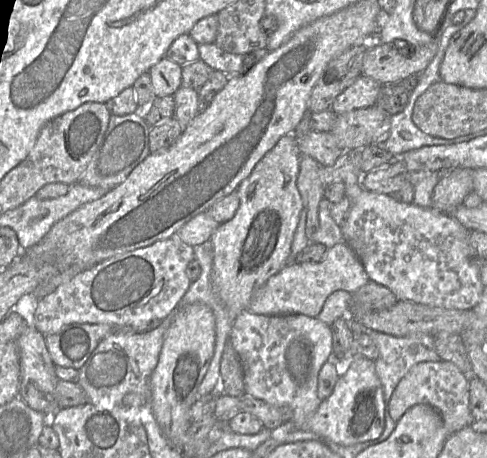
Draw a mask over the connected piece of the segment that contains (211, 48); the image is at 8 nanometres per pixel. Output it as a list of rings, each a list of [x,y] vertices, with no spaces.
[[[215,43],[198,44],[199,57],[213,70],[229,76],[242,74],[254,66],[265,54],[266,49],[240,55],[224,51]]]

